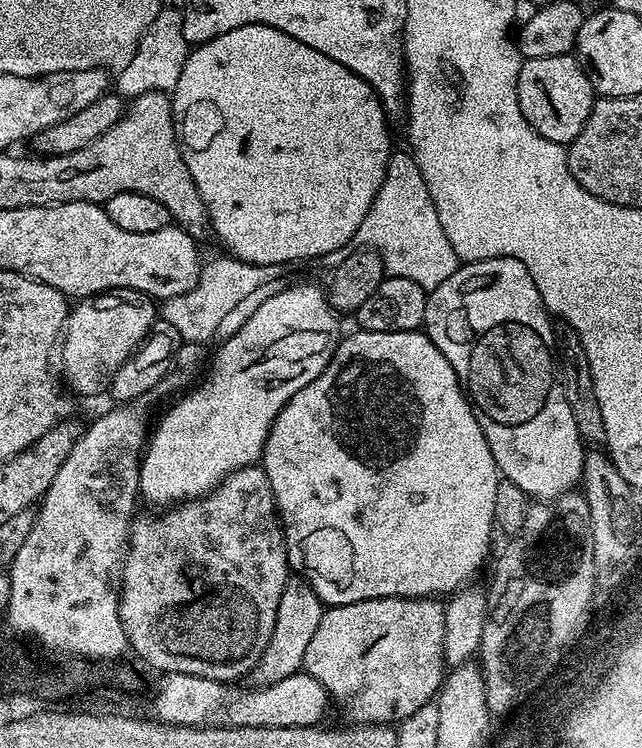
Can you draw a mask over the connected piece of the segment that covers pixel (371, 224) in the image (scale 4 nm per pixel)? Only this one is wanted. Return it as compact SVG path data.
M393 151L386 166L386 174L382 186L378 186L378 194L374 194L374 202L362 218L362 226L354 234L351 247L353 249L371 249L380 256L384 271L389 276L410 278L410 282L418 282L425 290L442 286L450 274L454 274L458 261L446 234L442 234L442 226L438 222L438 214L434 210L434 202L426 190L426 182L414 162L411 151Z

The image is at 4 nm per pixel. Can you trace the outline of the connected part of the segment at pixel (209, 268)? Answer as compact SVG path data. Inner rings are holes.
M227 254L221 256L221 260L212 260L209 264L207 261L201 267L198 282L190 290L186 290L186 294L171 296L169 300L163 301L159 305L158 312L163 323L181 341L207 345L208 339L212 340L215 337L218 322L221 321L225 313L233 309L253 289L265 285L271 279L278 279L282 276L282 268L279 264L270 266L247 264Z

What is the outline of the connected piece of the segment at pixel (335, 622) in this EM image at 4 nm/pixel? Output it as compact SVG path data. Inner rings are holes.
M387 596L353 604L337 604L324 610L314 638L306 648L303 671L327 690L329 697L344 707L349 725L395 725L426 706L439 693L446 675L444 604L436 598Z

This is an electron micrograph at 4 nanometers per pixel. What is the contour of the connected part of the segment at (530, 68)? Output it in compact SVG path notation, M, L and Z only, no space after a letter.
M572 54L524 60L520 65L516 93L518 106L532 129L542 134L542 138L565 146L582 134L582 126L586 126L586 118L590 118L590 110L598 99L584 67Z

